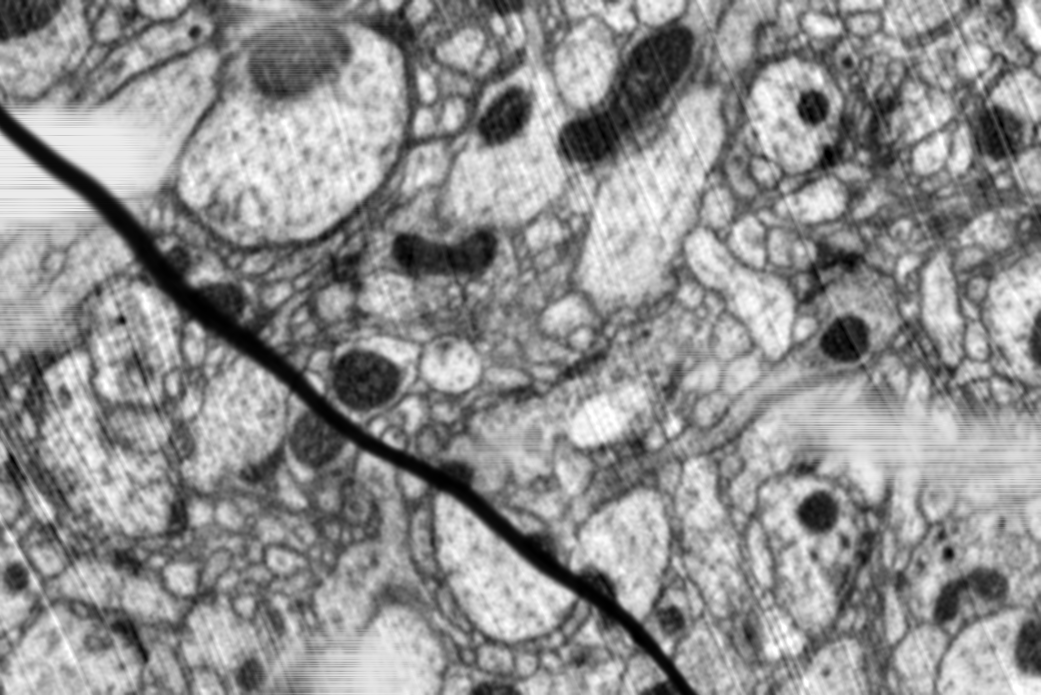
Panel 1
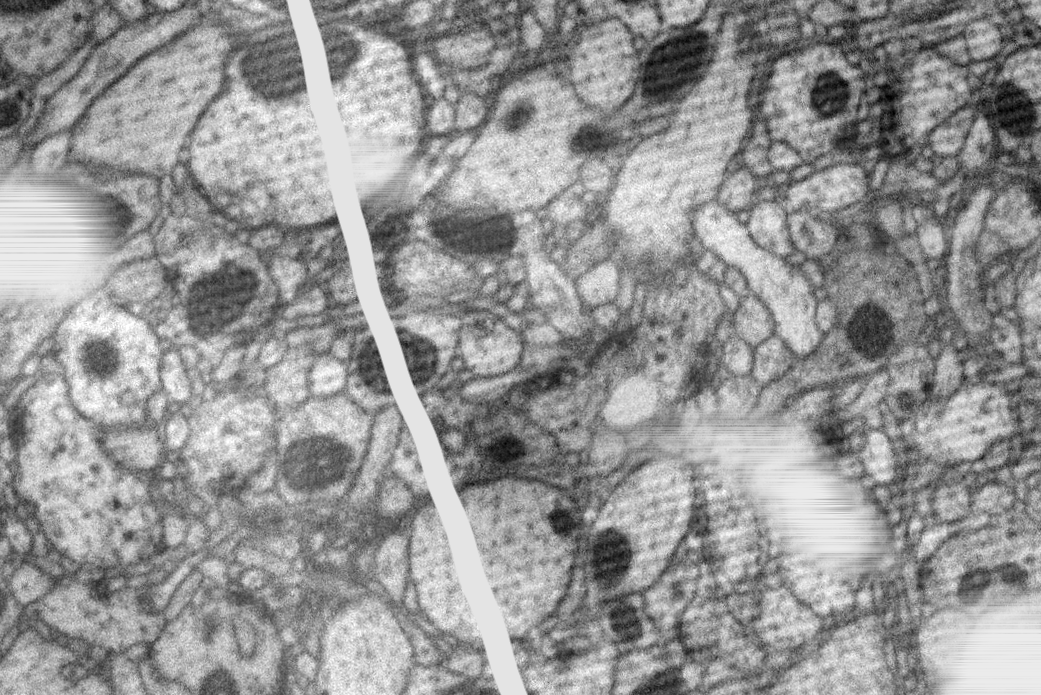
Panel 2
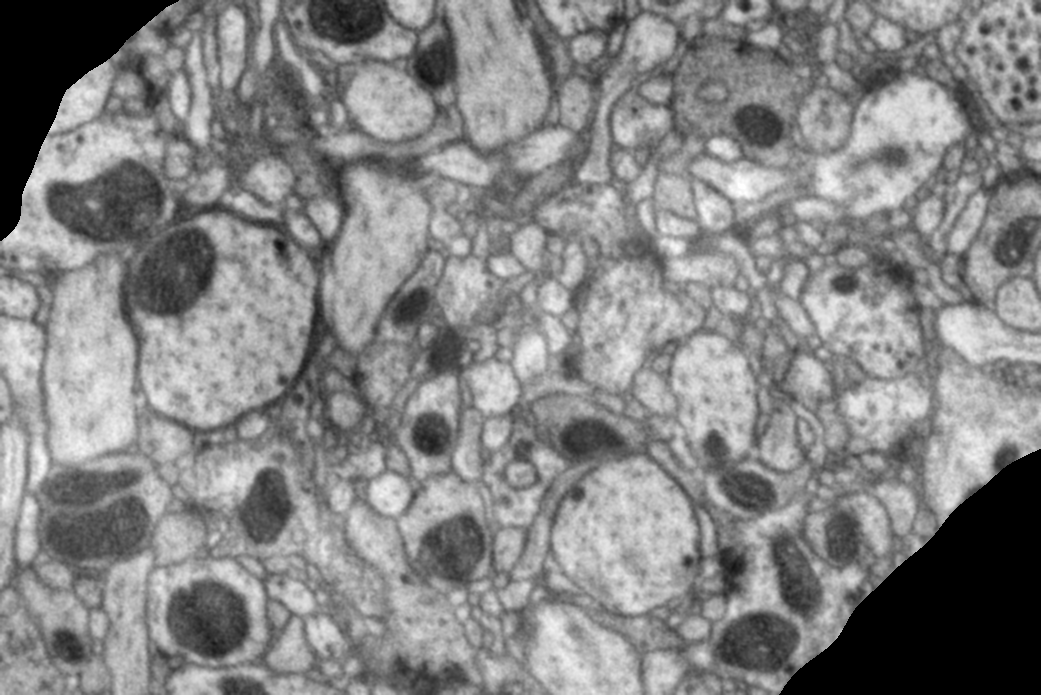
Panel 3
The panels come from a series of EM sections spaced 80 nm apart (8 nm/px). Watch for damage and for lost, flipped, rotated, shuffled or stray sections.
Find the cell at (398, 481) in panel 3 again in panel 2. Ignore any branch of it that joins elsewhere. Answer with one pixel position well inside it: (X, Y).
(328, 377)

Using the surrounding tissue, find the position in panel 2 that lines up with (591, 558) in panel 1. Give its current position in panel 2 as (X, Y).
(614, 526)

